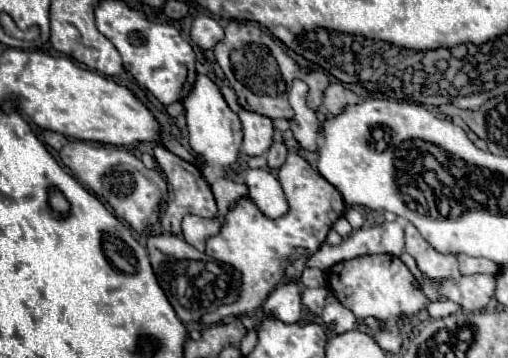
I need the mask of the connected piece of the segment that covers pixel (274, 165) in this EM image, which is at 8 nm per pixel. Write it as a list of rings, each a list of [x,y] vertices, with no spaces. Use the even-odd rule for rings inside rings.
[[[274,143],[270,149],[268,149],[268,153],[266,153],[266,157],[268,157],[268,167],[270,169],[278,169],[278,167],[282,167],[282,163],[284,163],[284,159],[286,159],[286,145],[284,143]]]

